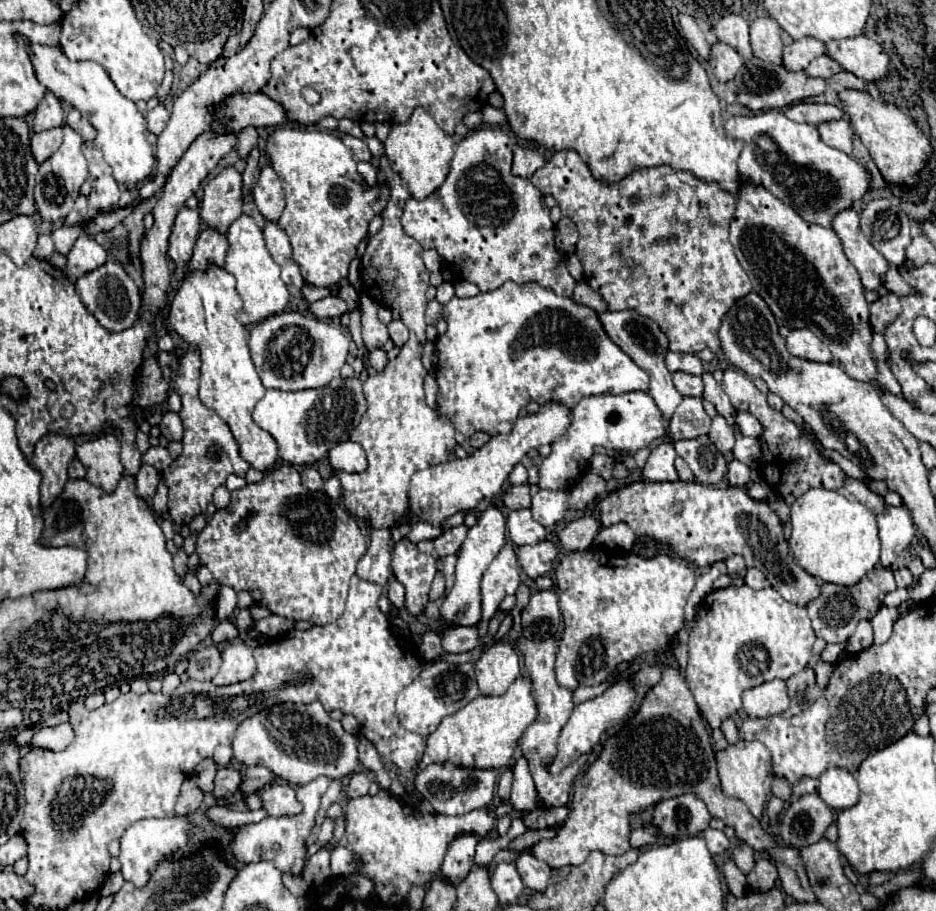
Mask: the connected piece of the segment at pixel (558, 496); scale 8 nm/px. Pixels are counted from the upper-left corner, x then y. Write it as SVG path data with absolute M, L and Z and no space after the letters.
M539 490L533 496L533 518L543 524L547 530L553 528L557 522L563 520L565 510L567 510L567 500L569 500L569 490Z

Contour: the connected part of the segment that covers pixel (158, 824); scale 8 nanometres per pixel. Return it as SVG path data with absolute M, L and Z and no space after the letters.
M173 816L173 818L147 818L135 822L123 836L121 836L121 874L125 880L133 882L137 888L143 888L147 880L151 878L151 872L155 872L157 864L165 858L171 858L177 850L181 850L189 840L189 822L185 818Z

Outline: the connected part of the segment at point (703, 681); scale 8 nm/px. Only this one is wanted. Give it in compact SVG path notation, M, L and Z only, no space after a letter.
M727 586L723 590L709 592L697 606L695 624L689 636L689 664L685 668L685 680L689 690L703 712L711 728L719 728L723 720L741 710L741 692L759 686L775 678L791 678L803 670L811 660L811 648L815 642L815 632L811 620L803 606L785 602L781 594L773 588L753 590L749 586Z

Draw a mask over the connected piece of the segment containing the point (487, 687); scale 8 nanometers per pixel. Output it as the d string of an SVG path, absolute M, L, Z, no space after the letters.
M495 642L481 658L475 662L475 678L479 690L485 696L505 694L511 682L519 676L519 656L511 644Z

